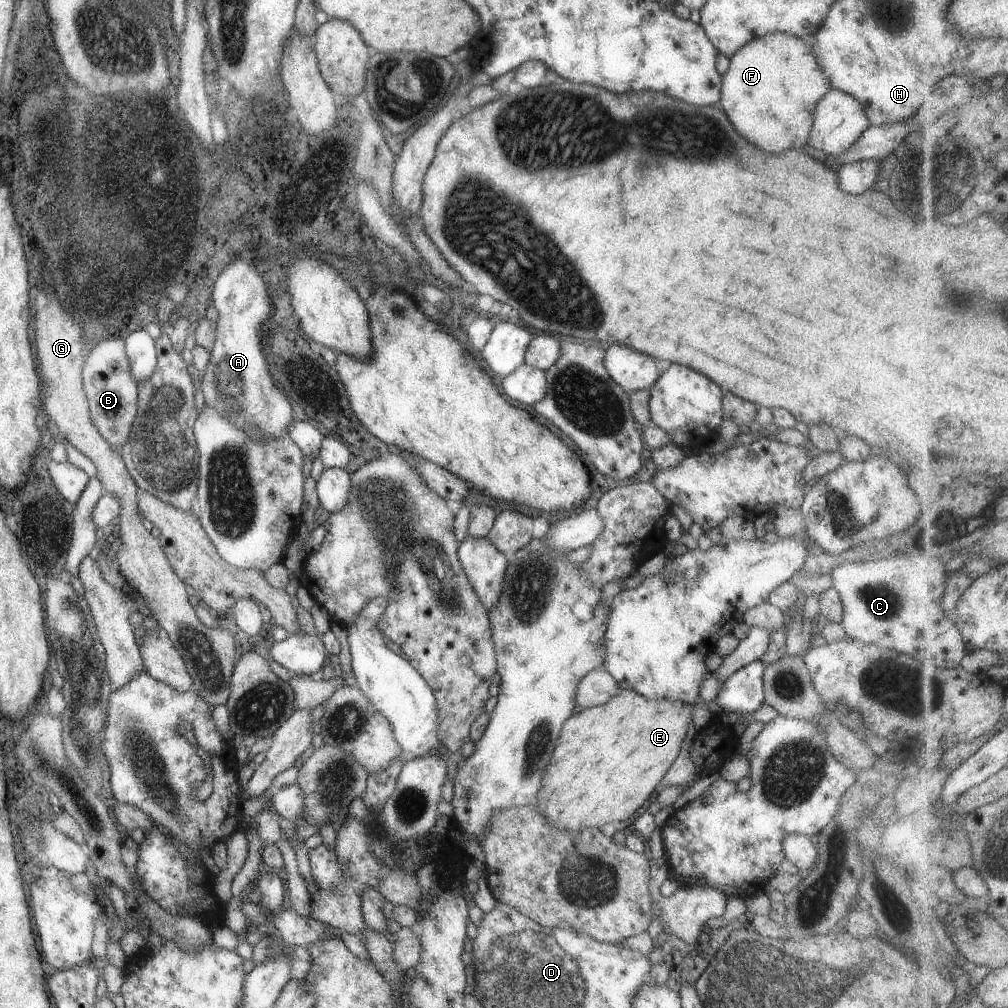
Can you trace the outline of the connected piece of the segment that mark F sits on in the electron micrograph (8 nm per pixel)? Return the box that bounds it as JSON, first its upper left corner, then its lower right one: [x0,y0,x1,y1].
[719,33,832,155]

